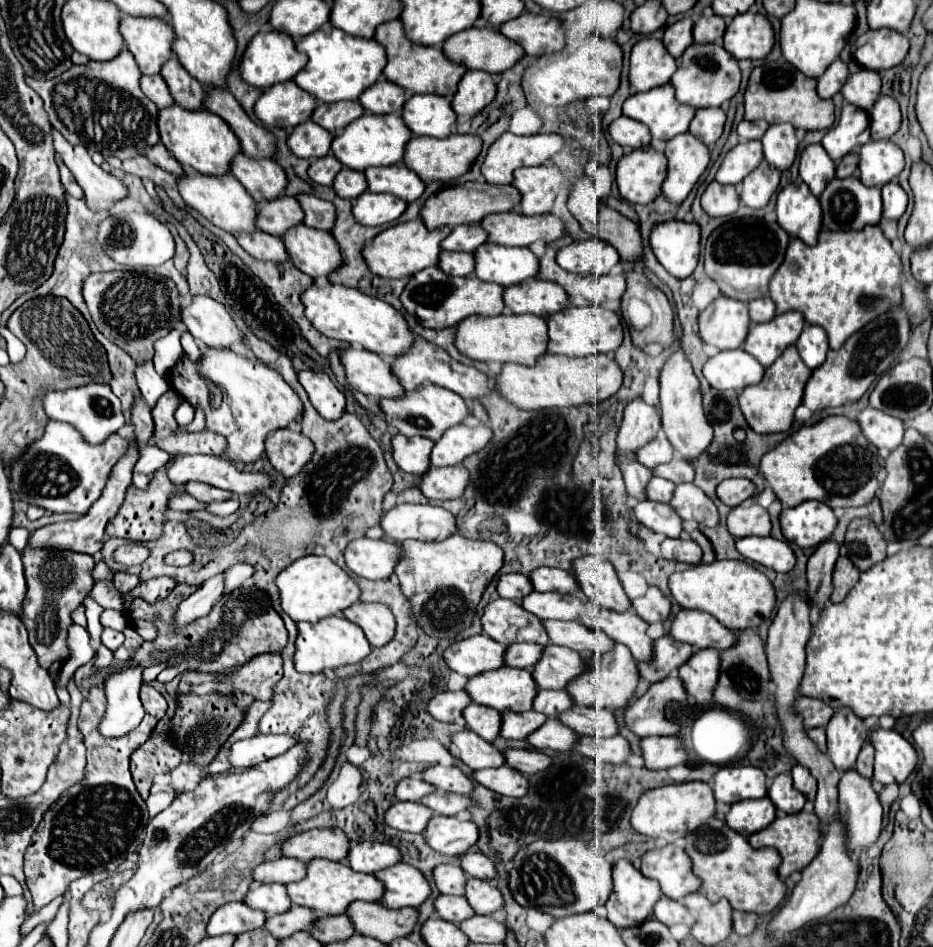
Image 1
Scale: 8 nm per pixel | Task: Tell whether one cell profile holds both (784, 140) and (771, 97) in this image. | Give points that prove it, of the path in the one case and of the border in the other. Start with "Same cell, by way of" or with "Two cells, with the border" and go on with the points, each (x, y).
Two cells, with the border (761, 140), (771, 125), (790, 123), (798, 132)

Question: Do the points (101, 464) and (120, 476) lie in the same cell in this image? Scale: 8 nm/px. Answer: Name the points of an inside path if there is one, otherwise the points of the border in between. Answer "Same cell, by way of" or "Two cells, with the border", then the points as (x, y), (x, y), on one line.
Two cells, with the border (78, 516), (88, 513), (89, 509), (99, 500), (113, 467), (127, 452), (131, 440)

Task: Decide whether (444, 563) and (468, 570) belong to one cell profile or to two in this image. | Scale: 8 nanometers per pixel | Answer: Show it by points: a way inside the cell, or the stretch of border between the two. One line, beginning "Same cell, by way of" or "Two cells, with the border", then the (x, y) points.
Same cell, by way of (456, 568)

